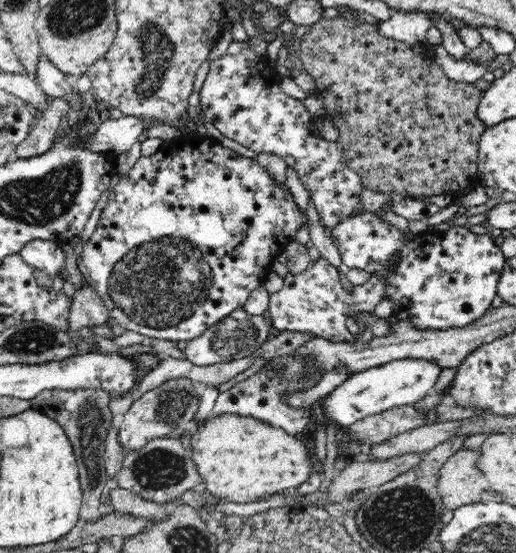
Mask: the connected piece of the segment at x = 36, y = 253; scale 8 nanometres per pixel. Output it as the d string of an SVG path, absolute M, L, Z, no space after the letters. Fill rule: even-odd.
M32 240L19 253L33 268L44 270L52 278L61 276L64 282L67 281L66 255L56 242Z

